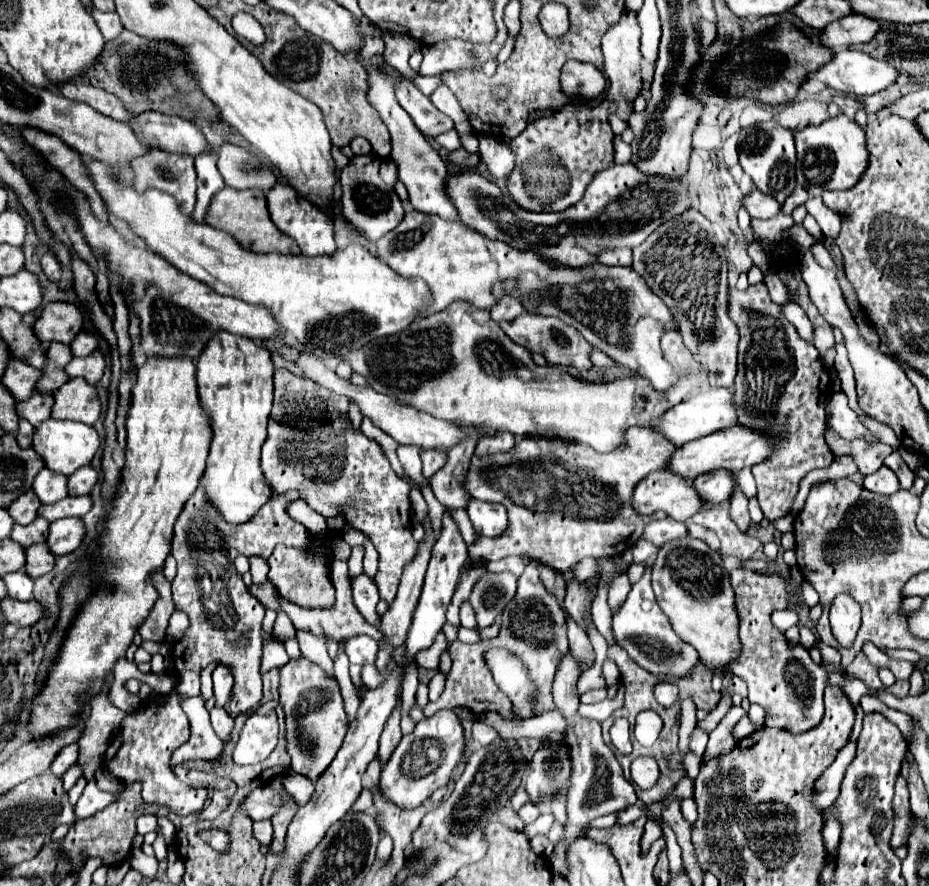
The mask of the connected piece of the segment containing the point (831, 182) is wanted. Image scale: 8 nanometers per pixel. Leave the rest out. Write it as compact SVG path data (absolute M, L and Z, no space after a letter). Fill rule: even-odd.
M844 114L830 118L818 126L806 126L804 130L798 130L794 138L796 138L796 150L798 150L796 178L798 178L798 184L810 196L822 196L822 192L826 190L852 188L868 166L864 130Z

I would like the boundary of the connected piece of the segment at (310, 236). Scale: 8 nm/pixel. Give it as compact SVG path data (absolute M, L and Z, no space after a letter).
M278 182L274 188L266 192L268 198L268 210L270 218L276 224L280 232L290 236L298 246L304 256L324 256L324 254L334 254L336 252L336 242L334 242L334 222L330 216L326 216L320 208L316 208L312 202L302 198L292 186Z

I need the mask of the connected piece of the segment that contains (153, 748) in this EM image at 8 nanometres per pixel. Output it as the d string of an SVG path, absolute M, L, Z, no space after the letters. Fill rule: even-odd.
M168 694L162 702L162 698L152 698L146 704L142 704L140 710L128 714L116 732L114 740L110 742L104 764L110 770L112 776L122 780L124 784L134 784L134 780L142 782L142 796L148 804L166 806L174 814L194 814L202 810L206 802L206 788L196 788L178 781L172 774L168 762L172 752L182 746L190 736L188 718L178 702L176 694Z

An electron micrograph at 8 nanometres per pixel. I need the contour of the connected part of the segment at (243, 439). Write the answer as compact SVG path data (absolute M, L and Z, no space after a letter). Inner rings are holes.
M218 332L198 358L198 398L210 418L212 442L202 476L208 502L228 520L244 524L272 498L272 488L260 468L260 448L272 408L272 356L258 342Z

